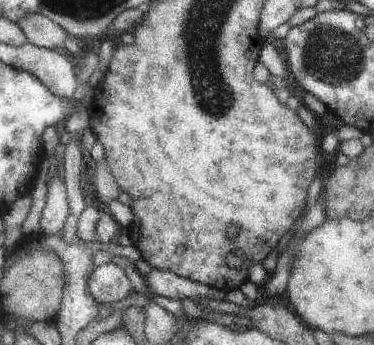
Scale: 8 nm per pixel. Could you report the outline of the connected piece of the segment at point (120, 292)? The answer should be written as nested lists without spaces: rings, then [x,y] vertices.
[[[113,262],[93,267],[88,273],[87,283],[88,294],[99,303],[115,303],[133,293],[129,279]]]

